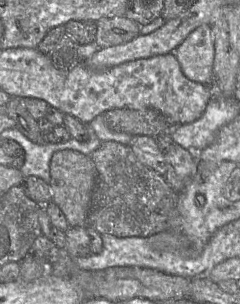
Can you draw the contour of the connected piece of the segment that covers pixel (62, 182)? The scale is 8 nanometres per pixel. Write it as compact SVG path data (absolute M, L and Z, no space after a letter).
M75 150L55 152L50 160L50 187L52 203L63 212L69 227L86 226L97 170L90 156Z

